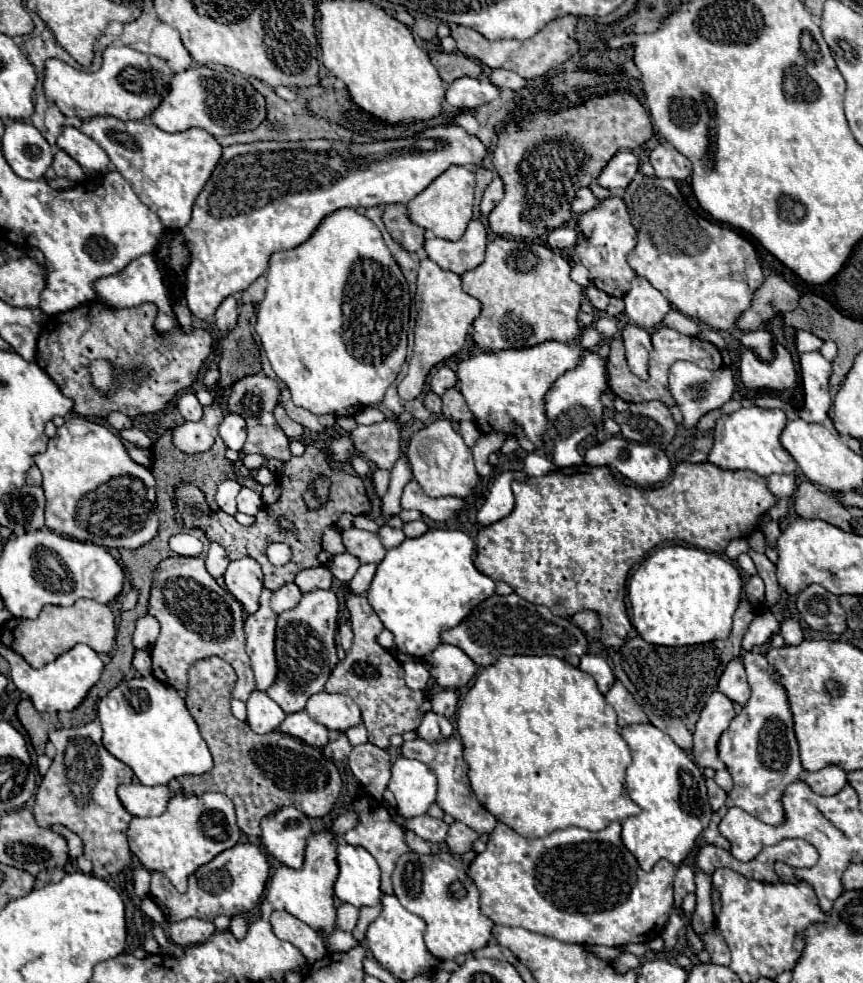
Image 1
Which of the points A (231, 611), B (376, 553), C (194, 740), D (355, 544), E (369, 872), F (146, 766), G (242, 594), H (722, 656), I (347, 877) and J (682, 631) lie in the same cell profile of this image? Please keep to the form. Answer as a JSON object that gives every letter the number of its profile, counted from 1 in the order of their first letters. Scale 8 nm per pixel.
{"A":1,"B":2,"C":3,"D":2,"E":4,"F":3,"G":5,"H":6,"I":4,"J":7}

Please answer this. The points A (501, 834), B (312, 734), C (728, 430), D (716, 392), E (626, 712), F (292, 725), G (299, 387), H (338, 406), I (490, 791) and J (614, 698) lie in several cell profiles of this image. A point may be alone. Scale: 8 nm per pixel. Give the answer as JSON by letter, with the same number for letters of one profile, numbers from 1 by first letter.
{"A":1,"B":2,"C":3,"D":4,"E":5,"F":2,"G":6,"H":6,"I":7,"J":5}

